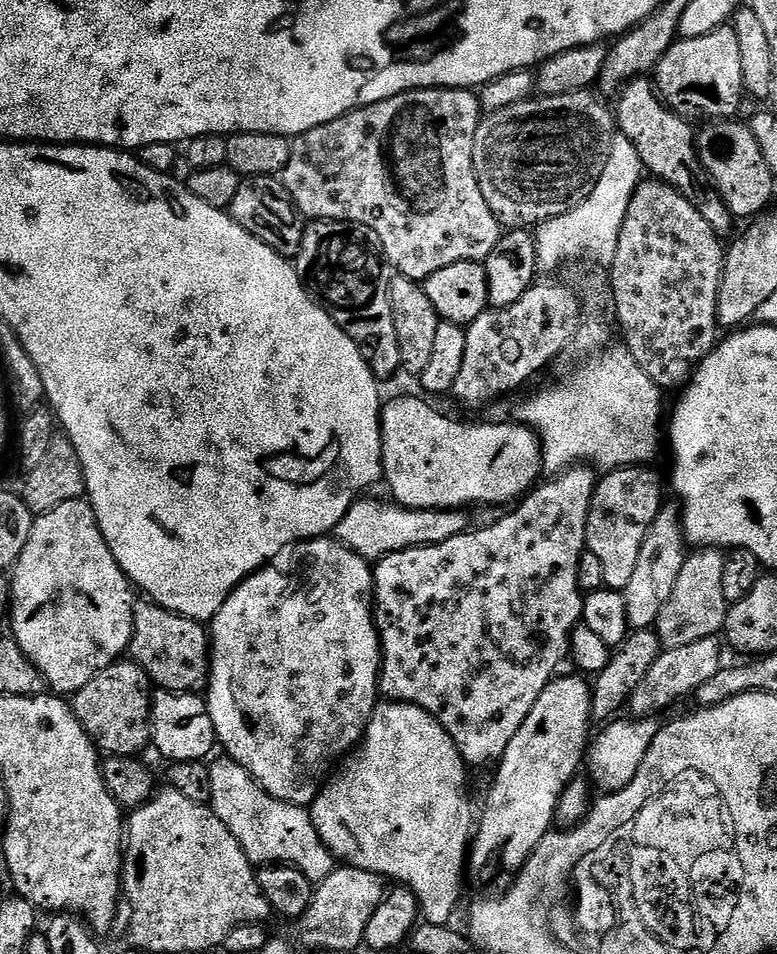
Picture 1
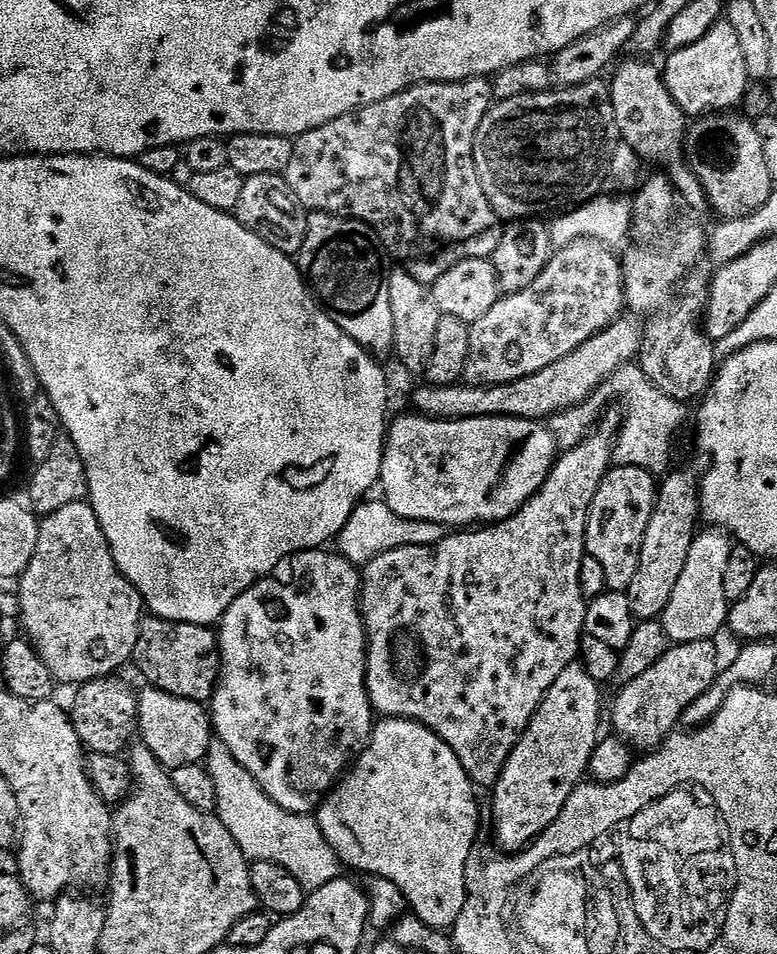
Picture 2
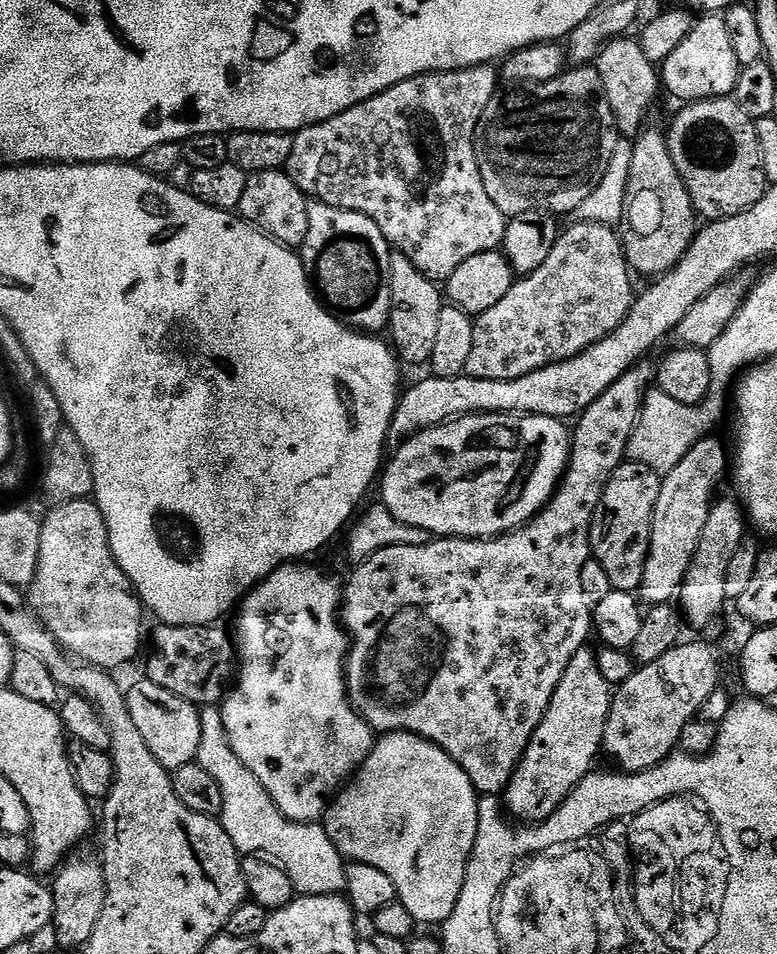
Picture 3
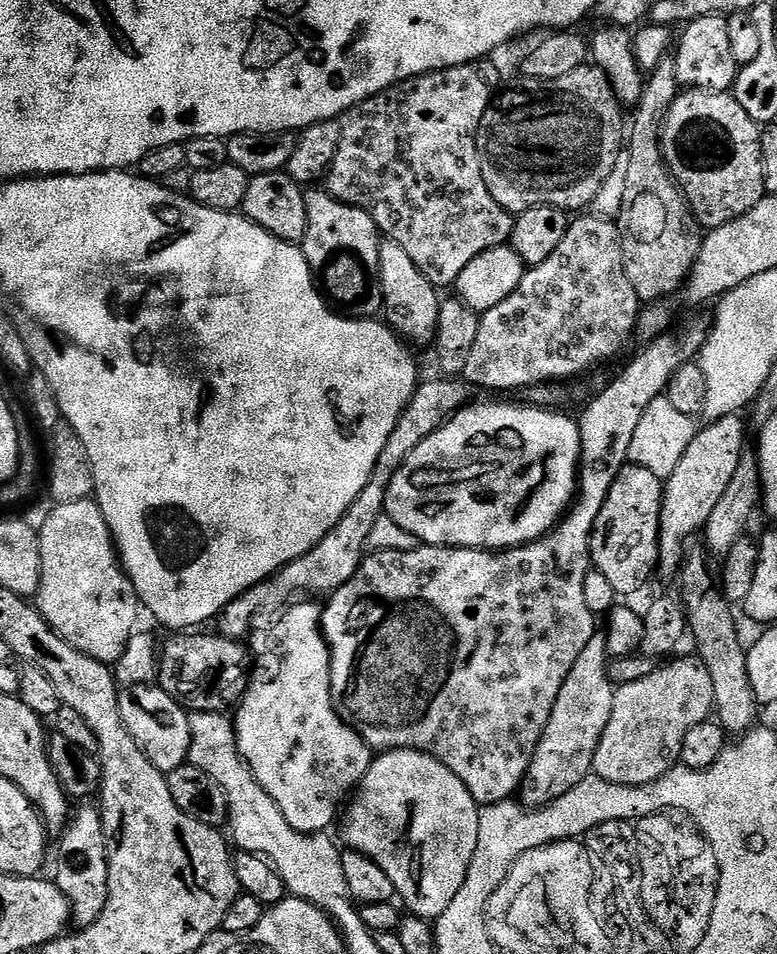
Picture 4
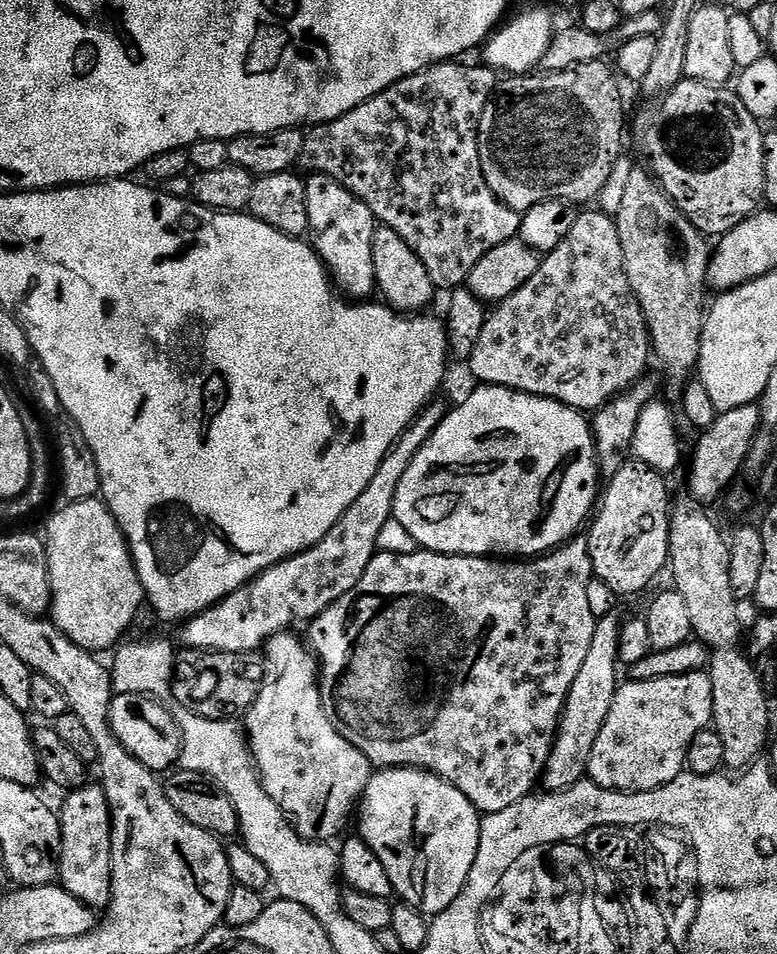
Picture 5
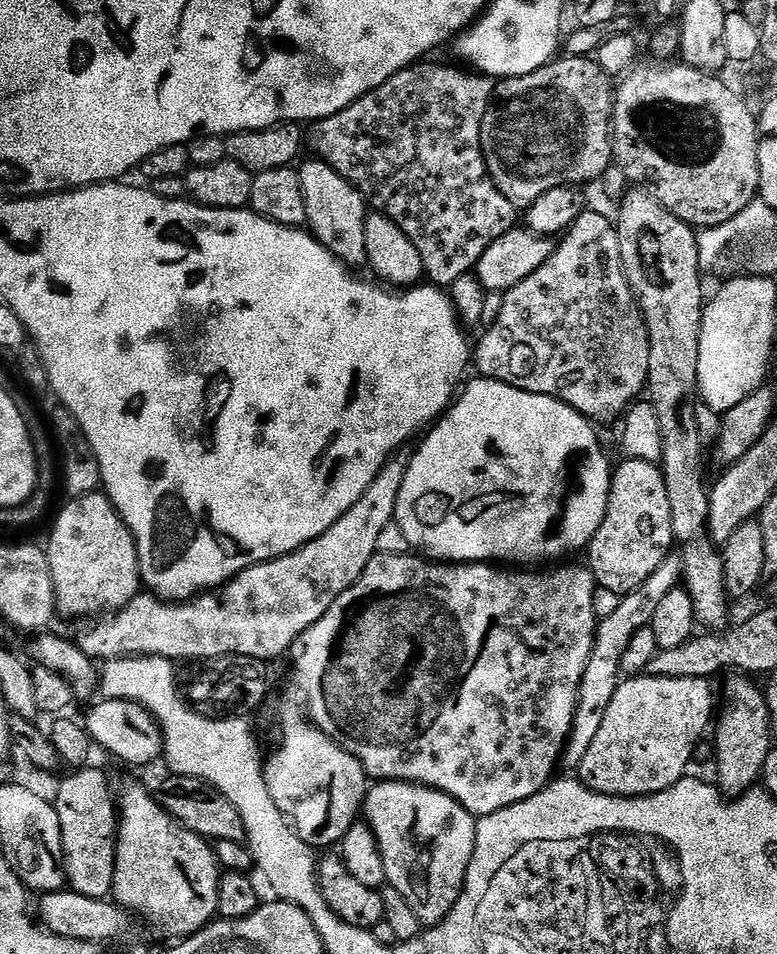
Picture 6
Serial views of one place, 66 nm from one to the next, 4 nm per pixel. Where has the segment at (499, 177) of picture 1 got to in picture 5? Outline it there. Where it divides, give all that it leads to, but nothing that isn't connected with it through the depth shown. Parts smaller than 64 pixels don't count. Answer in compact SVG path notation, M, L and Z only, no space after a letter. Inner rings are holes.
M603 59L587 61L576 68L564 69L561 72L537 71L535 74L512 74L497 83L496 91L492 93L486 110L480 119L478 134L478 154L482 162L482 174L486 178L486 186L494 190L494 194L506 206L510 206L518 213L530 211L538 202L547 200L566 200L570 204L584 206L587 200L595 201L600 191L606 186L613 166L621 159L620 147L626 140L626 120L624 124L624 100L620 97L620 84L617 73L611 67L604 65Z

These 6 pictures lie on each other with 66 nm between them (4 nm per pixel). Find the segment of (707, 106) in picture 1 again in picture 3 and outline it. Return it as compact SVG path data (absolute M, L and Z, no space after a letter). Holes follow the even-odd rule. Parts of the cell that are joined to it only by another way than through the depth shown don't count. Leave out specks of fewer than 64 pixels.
M704 14L695 21L686 42L664 60L662 84L666 92L668 90L670 95L677 96L680 102L722 100L735 93L741 71L734 42L730 42L730 29L723 15Z

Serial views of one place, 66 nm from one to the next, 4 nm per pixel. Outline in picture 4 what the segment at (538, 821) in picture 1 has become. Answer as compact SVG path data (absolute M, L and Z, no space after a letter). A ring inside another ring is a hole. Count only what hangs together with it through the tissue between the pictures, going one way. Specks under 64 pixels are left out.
M597 630L594 638L586 642L582 654L578 654L574 666L570 666L570 674L566 674L566 682L562 682L562 690L558 690L558 702L554 702L554 710L550 714L550 722L546 722L546 730L538 742L538 750L534 750L530 770L526 770L526 778L520 783L518 800L525 808L544 808L550 802L562 798L562 794L570 794L570 790L574 790L578 782L593 775L594 754L598 750L598 742L602 742L606 722L610 722L610 710L614 710L616 688L608 677L609 663L608 643L604 632Z

